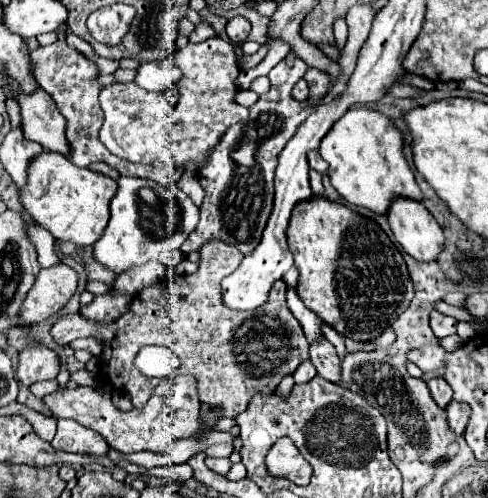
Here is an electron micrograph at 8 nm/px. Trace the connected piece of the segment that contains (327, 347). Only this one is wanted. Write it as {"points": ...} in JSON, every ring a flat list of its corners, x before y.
{"points":[[319,337,319,341,309,343,309,357,311,357,313,367,317,369,317,375,325,377,327,381,339,383,339,379,341,379,341,361,335,353,335,347,325,337]]}

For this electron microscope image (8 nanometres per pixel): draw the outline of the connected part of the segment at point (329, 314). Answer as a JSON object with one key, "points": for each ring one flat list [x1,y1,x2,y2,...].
{"points":[[311,197,295,205,287,239,301,275,297,287,301,301,345,337,373,339,409,307,413,283,407,265,373,219,327,197]]}

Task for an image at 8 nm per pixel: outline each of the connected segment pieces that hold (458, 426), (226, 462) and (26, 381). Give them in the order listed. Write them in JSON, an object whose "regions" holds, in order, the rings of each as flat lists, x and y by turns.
{"regions":[[[451,401,451,405,447,405,447,421,449,421,449,427,461,435,467,421,469,421,469,415,471,415,471,407,467,403,459,403,459,401]],[[207,457,207,467,211,467,215,473,221,473,221,475,227,475,229,469,231,469,231,459,225,457,225,459,211,459]],[[43,345,25,347,19,353,19,381,27,387,41,379,55,379,59,367,61,363,57,353]]]}

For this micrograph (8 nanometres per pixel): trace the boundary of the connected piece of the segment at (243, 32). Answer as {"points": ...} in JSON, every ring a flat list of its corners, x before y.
{"points":[[235,15,233,19,227,21,227,35,233,43,243,43,247,39,249,31,251,31,251,23,241,15]]}

